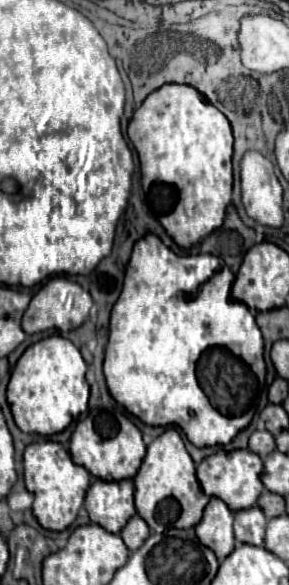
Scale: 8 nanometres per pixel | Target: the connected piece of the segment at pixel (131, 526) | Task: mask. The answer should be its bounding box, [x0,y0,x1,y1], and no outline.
[120,515,150,551]

